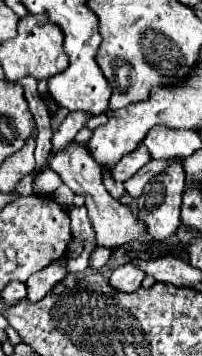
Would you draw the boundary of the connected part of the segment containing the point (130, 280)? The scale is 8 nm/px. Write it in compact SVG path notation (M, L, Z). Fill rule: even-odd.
M124 264L110 274L110 286L120 292L134 292L140 288L144 274L134 264Z

